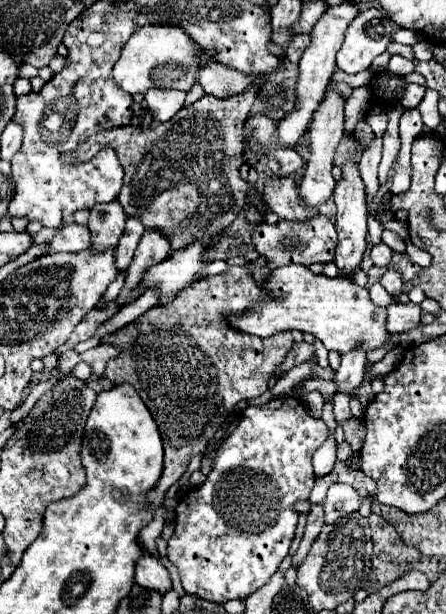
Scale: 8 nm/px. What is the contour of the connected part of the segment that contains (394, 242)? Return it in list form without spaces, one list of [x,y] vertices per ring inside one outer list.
[[[384,229],[381,238],[382,242],[386,243],[394,252],[405,253],[406,249],[402,249],[404,242],[395,232]]]

